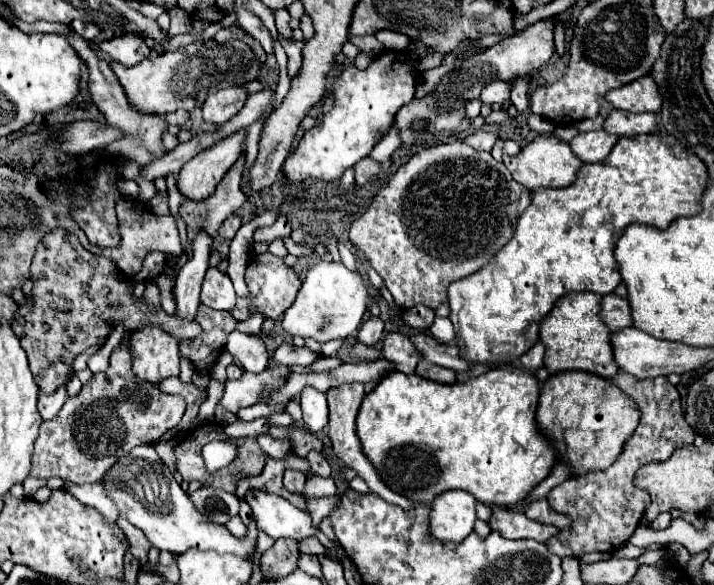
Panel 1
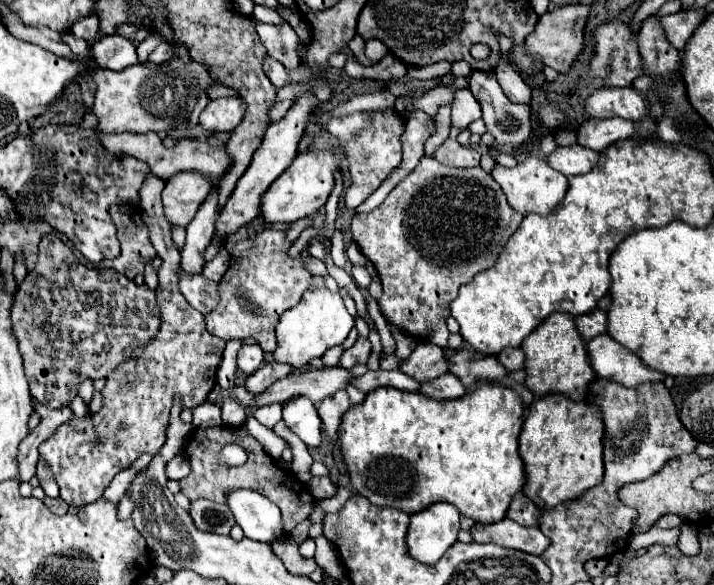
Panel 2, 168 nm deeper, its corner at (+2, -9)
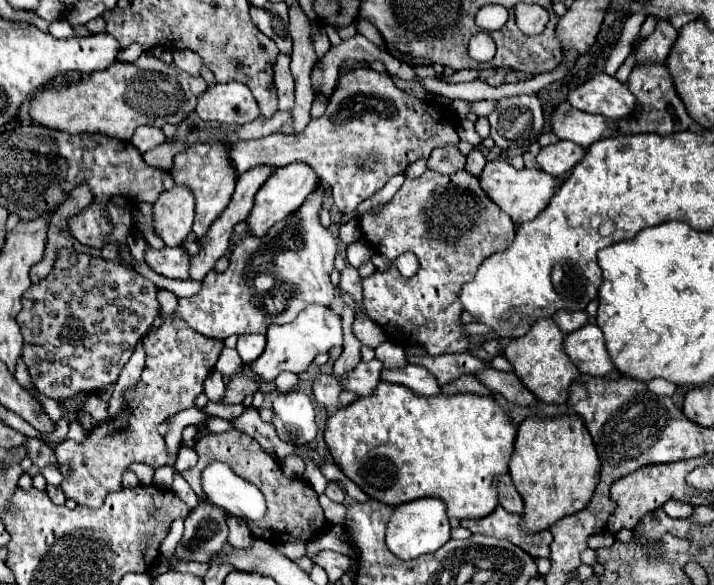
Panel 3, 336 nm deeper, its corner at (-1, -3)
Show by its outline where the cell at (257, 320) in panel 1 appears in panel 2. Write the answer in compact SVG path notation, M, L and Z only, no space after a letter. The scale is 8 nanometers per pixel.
M239 339L227 341L227 347L223 351L223 361L217 371L217 385L223 389L231 389L235 385L235 373L237 373L235 357L237 357L237 351L241 349L241 345L243 345L243 341L239 341Z

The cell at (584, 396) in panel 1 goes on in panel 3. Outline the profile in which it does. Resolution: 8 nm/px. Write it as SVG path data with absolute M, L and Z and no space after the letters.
M570 413L554 419L528 417L522 421L510 459L514 487L524 499L522 529L526 529L526 533L550 529L558 519L582 511L596 489L598 473L600 461L596 449L578 415Z

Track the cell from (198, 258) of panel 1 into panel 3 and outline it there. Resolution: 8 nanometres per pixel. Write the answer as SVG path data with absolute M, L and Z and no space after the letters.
M218 139L204 141L204 143L192 143L174 157L174 165L170 169L174 183L188 187L194 193L194 201L196 201L194 233L198 239L202 235L206 235L206 231L216 221L216 217L226 209L226 205L230 203L230 197L234 193L238 175L234 173L234 165L230 165L230 157L226 157L226 145L232 145L232 143L218 141Z

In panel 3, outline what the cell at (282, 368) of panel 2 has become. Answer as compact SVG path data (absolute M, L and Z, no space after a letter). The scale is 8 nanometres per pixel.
M234 375L226 385L226 401L228 405L242 403L246 395L254 395L258 391L258 381L250 375Z

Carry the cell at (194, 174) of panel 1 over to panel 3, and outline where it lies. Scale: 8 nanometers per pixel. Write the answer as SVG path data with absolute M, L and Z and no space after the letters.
M174 185L170 191L164 191L158 201L154 203L154 233L164 241L166 247L180 247L186 235L192 231L192 219L194 219L194 195L190 189L184 189L180 185Z

